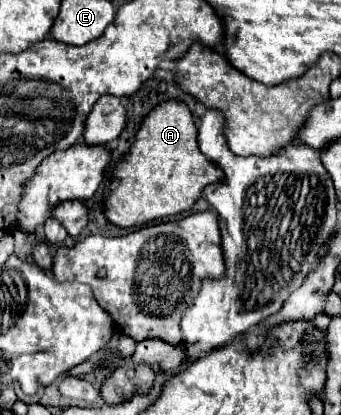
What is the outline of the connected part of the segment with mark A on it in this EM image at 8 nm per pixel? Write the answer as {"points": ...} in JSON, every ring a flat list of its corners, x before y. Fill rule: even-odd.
{"points":[[168,100,158,104,142,120,126,160,116,164,112,178,106,190,104,214,120,228,134,228,186,212,202,196,206,186,224,180,224,172,200,152,198,128,188,106]]}

